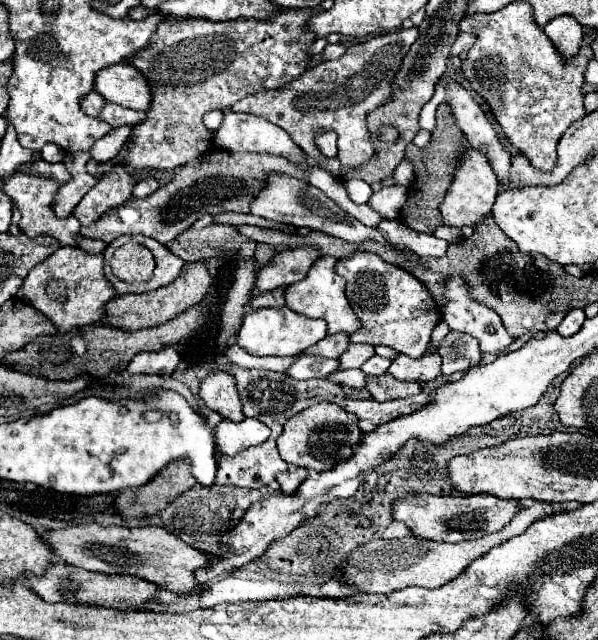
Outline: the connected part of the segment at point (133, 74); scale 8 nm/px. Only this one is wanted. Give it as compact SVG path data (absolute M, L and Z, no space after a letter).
M114 64L96 74L94 88L108 102L130 110L150 108L150 86L132 64Z

